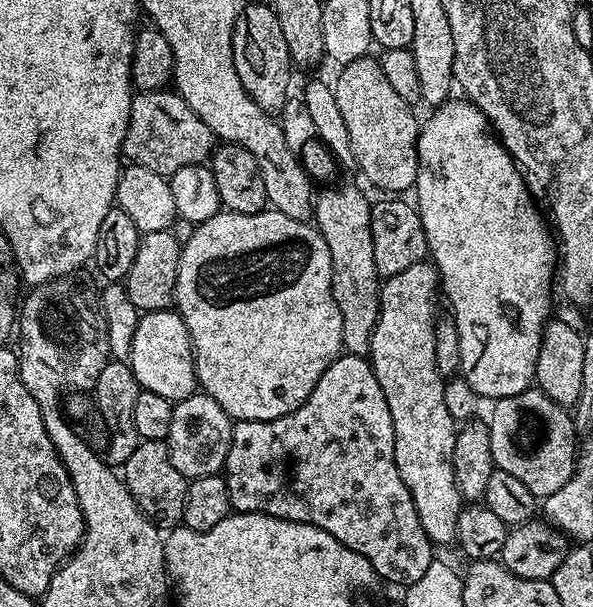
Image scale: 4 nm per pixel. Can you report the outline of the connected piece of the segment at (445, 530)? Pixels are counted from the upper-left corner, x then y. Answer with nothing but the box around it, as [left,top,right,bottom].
[367,260,463,547]

